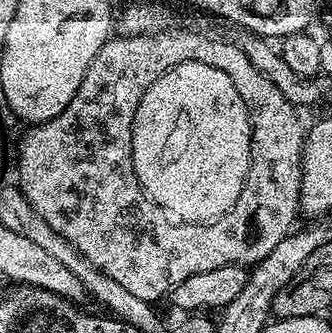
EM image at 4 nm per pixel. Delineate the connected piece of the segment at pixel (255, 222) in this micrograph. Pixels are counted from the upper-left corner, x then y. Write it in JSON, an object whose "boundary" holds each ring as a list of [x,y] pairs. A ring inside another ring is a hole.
{"boundary":[[[157,30],[146,34],[123,34],[108,38],[106,44],[101,48],[101,52],[97,52],[97,56],[93,56],[93,60],[81,80],[81,88],[77,88],[77,92],[73,96],[73,100],[69,100],[65,112],[53,116],[53,120],[42,122],[40,126],[31,126],[28,129],[28,134],[20,140],[19,179],[17,179],[19,191],[25,196],[25,200],[29,200],[29,204],[38,212],[41,220],[45,220],[45,224],[49,224],[49,228],[53,228],[53,232],[60,234],[82,258],[89,260],[89,264],[93,264],[93,268],[105,272],[105,276],[109,276],[109,280],[117,280],[117,284],[122,284],[126,290],[133,292],[133,296],[141,296],[141,300],[152,304],[158,303],[158,298],[166,299],[174,286],[181,284],[181,280],[189,280],[189,276],[197,276],[197,272],[213,272],[213,268],[225,268],[226,266],[248,268],[254,266],[262,258],[269,256],[269,252],[273,252],[273,248],[277,248],[277,244],[281,244],[281,240],[285,240],[287,234],[292,233],[293,227],[296,225],[296,223],[294,224],[295,218],[300,217],[299,192],[301,190],[301,160],[303,159],[303,136],[305,133],[305,122],[303,126],[302,120],[299,119],[300,111],[292,102],[285,100],[285,96],[281,96],[281,88],[277,88],[277,84],[273,84],[273,80],[269,80],[269,76],[265,76],[261,72],[257,72],[257,68],[253,68],[253,63],[249,60],[249,56],[245,56],[242,45],[235,43],[234,46],[231,42],[222,42],[219,38],[198,34],[195,30]],[[189,60],[197,60],[201,64],[213,64],[224,70],[233,80],[233,84],[237,84],[237,92],[241,92],[241,100],[245,100],[245,108],[251,115],[251,163],[247,169],[242,202],[233,207],[226,216],[218,218],[216,222],[210,224],[188,224],[178,220],[159,222],[161,211],[144,194],[133,168],[131,129],[137,112],[137,104],[141,104],[141,96],[145,96],[149,84],[153,84],[153,80],[157,80],[157,76],[161,76],[169,68]]]}

